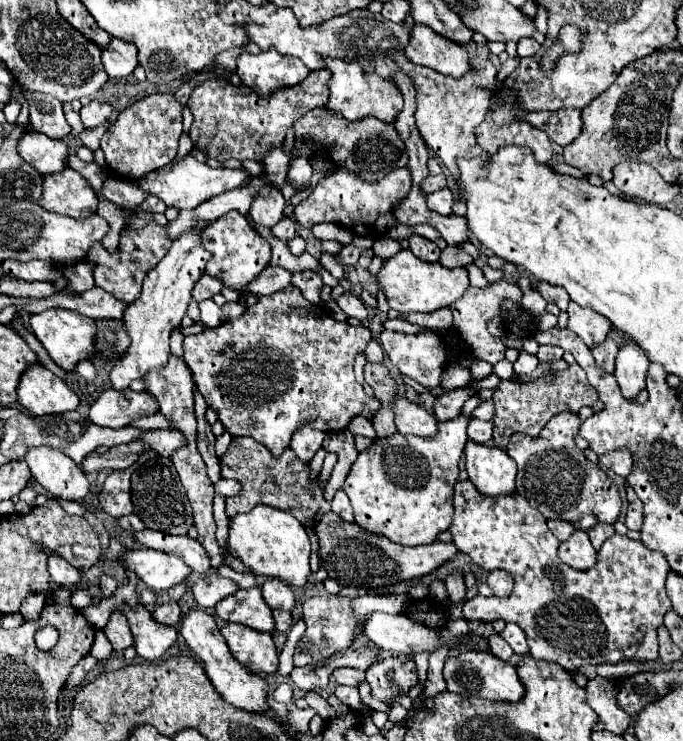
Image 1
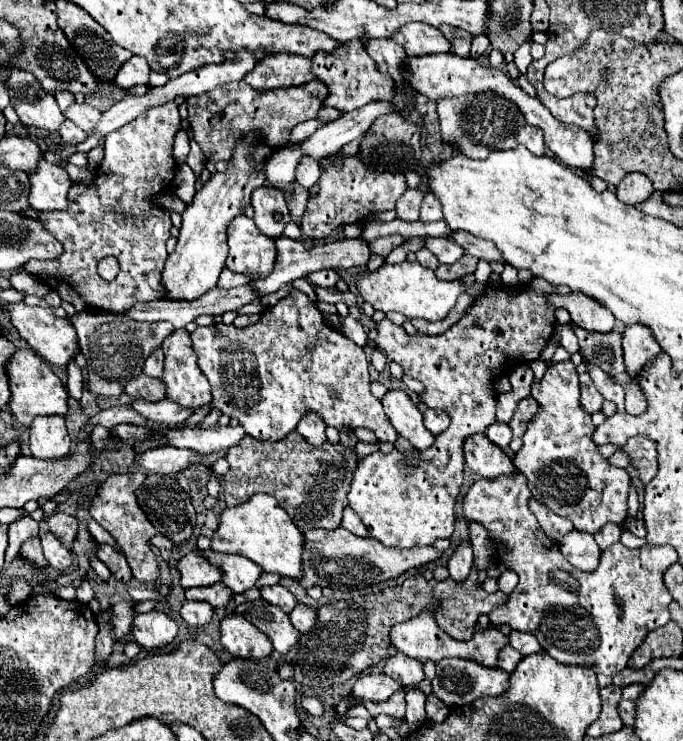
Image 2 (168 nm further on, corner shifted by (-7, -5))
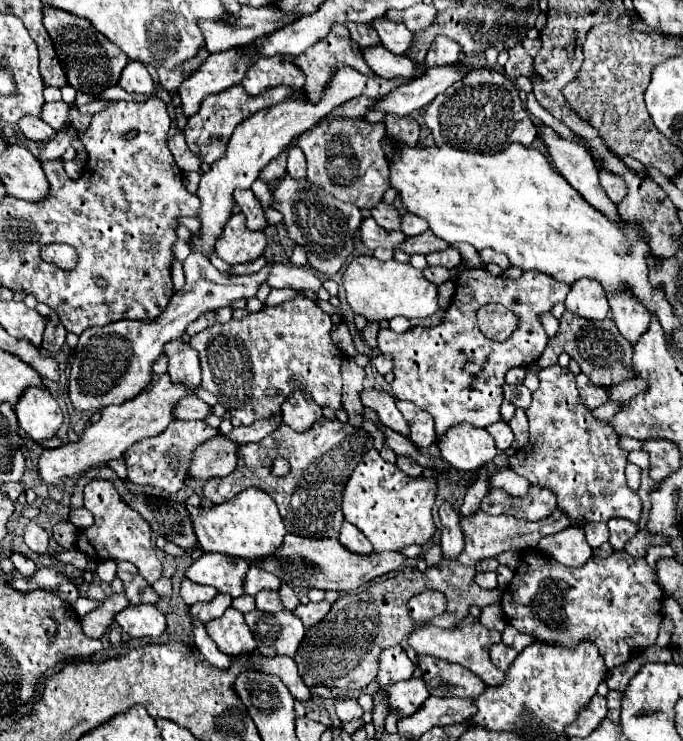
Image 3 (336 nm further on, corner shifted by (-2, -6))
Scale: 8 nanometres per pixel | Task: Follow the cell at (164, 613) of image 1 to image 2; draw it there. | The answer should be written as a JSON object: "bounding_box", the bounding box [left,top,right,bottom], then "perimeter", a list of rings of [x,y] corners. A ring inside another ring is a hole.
{"bounding_box":[181,601,213,627],"perimeter":[[[185,601],[181,607],[181,617],[191,625],[191,627],[201,627],[211,621],[213,617],[213,607],[205,605],[203,601]]]}

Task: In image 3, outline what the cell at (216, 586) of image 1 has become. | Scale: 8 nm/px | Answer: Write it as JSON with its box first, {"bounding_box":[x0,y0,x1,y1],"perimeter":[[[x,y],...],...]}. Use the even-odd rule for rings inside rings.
{"bounding_box":[180,578,216,606],"perimeter":[[[184,578],[180,594],[182,594],[182,600],[188,606],[192,606],[196,602],[208,602],[208,600],[212,600],[214,594],[216,594],[216,590],[212,590],[212,586],[202,586],[202,584],[196,584],[196,582]]]}

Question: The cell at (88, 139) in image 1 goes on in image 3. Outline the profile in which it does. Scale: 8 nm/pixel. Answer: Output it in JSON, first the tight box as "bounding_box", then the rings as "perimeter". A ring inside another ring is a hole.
{"bounding_box":[16,116,54,144],"perimeter":[[[22,116],[16,126],[18,126],[18,130],[20,130],[20,134],[24,138],[34,140],[38,144],[48,142],[48,138],[52,138],[52,134],[54,134],[54,130],[36,116]]]}

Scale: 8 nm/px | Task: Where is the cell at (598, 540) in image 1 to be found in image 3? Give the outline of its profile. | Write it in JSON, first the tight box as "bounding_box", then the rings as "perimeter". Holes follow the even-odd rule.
{"bounding_box":[582,522,608,548],"perimeter":[[[586,522],[582,528],[592,548],[600,548],[604,542],[608,542],[608,526],[604,522]]]}

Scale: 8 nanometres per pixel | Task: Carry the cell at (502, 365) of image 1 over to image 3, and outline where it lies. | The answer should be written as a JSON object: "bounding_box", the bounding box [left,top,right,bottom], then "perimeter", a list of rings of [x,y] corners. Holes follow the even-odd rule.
{"bounding_box":[510,364,642,524],"perimeter":[[[558,364],[544,368],[540,370],[538,378],[540,388],[532,394],[532,404],[526,410],[530,422],[530,442],[520,450],[520,454],[510,458],[510,468],[516,470],[516,474],[528,478],[530,484],[548,486],[558,498],[558,508],[564,510],[570,518],[576,518],[580,524],[608,522],[610,518],[628,518],[638,522],[642,514],[642,500],[626,484],[624,466],[628,462],[628,452],[620,448],[618,434],[606,420],[594,418],[592,410],[580,402],[574,374],[568,368],[560,368]]]}

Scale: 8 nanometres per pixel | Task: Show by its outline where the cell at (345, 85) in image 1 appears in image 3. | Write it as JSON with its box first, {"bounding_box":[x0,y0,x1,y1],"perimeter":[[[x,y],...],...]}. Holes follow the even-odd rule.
{"bounding_box":[292,24,372,102],"perimeter":[[[334,24],[324,40],[316,42],[304,54],[292,60],[292,64],[298,66],[306,76],[304,92],[310,102],[320,100],[320,90],[324,90],[328,78],[332,78],[336,62],[344,62],[362,74],[372,74],[364,58],[360,58],[360,48],[352,42],[348,28],[342,24]]]}

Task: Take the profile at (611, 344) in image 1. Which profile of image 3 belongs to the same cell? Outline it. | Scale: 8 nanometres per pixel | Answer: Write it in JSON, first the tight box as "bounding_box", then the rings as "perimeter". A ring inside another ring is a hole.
{"bounding_box":[538,310,636,386],"perimeter":[[[566,310],[560,318],[558,334],[550,338],[546,350],[542,352],[542,356],[538,360],[538,366],[548,368],[548,366],[556,364],[556,360],[562,352],[566,352],[572,360],[576,360],[580,364],[582,372],[598,386],[612,386],[612,384],[620,384],[624,380],[636,378],[636,372],[632,370],[634,346],[618,332],[612,318],[588,320],[588,318],[580,318],[578,314],[572,314]]]}

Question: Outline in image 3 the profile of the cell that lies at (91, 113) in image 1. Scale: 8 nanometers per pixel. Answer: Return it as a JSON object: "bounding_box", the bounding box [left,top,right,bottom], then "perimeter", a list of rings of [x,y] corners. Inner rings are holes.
{"bounding_box":[40,100,68,132],"perimeter":[[[62,100],[60,102],[44,102],[40,118],[58,132],[68,122],[68,106],[66,106],[66,102],[62,102]]]}

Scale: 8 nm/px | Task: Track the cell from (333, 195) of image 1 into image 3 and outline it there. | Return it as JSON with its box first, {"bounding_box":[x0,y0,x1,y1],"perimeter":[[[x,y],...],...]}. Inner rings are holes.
{"bounding_box":[298,116,390,210],"perimeter":[[[340,116],[332,122],[322,120],[298,138],[298,146],[302,148],[308,160],[308,180],[312,184],[322,186],[326,192],[330,192],[342,202],[350,202],[358,208],[372,210],[376,204],[382,202],[384,192],[390,188],[388,164],[380,148],[380,140],[384,138],[384,134],[384,122],[370,124],[362,116]]]}

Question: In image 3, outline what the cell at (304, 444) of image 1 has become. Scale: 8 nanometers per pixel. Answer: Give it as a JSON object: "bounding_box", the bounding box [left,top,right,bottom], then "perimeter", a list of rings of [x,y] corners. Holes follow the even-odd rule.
{"bounding_box":[282,390,322,432],"perimeter":[[[296,390],[282,402],[282,416],[284,424],[288,424],[296,432],[302,432],[310,430],[310,426],[322,418],[322,408],[308,392]]]}

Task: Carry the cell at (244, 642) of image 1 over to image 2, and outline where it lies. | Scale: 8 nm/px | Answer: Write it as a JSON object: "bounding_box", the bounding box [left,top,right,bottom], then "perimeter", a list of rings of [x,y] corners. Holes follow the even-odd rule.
{"bounding_box":[221,613,273,659],"perimeter":[[[235,613],[221,621],[221,643],[233,657],[239,659],[265,659],[273,653],[273,645],[265,633],[257,631],[251,621],[237,617]]]}

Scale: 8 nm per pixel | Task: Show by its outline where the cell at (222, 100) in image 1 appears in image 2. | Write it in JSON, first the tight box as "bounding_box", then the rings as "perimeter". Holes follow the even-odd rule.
{"bounding_box":[187,79,329,163],"perimeter":[[[313,79],[293,89],[271,89],[269,93],[253,93],[245,81],[219,85],[209,93],[187,99],[193,139],[199,143],[209,163],[231,159],[237,143],[241,143],[243,135],[249,131],[259,131],[265,145],[285,145],[285,141],[289,141],[291,129],[297,123],[317,117],[317,111],[321,109],[327,95],[329,89],[321,79]]]}

